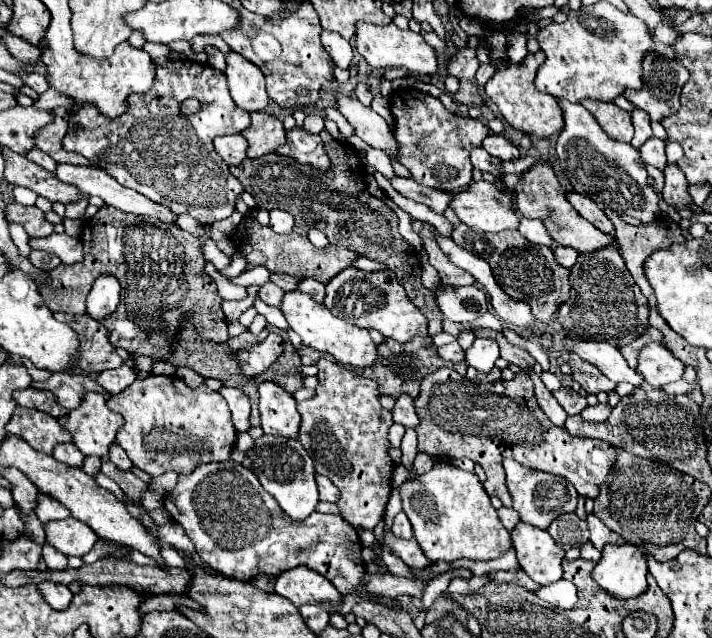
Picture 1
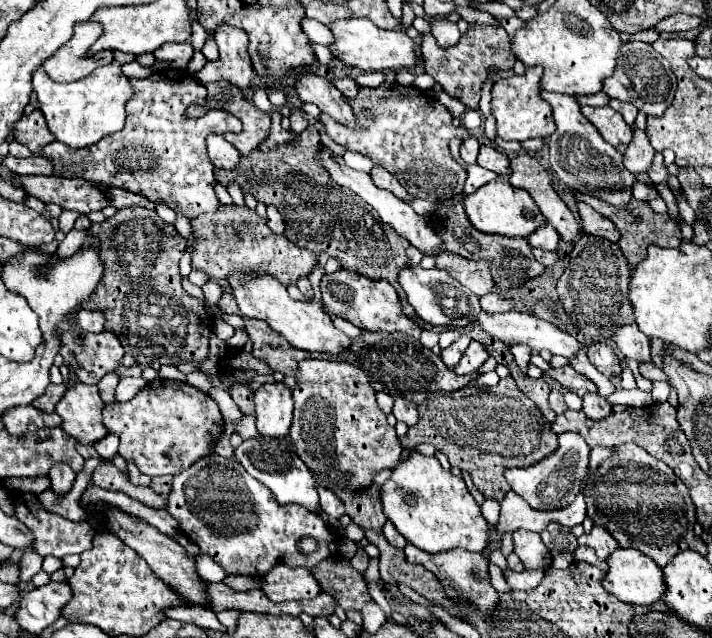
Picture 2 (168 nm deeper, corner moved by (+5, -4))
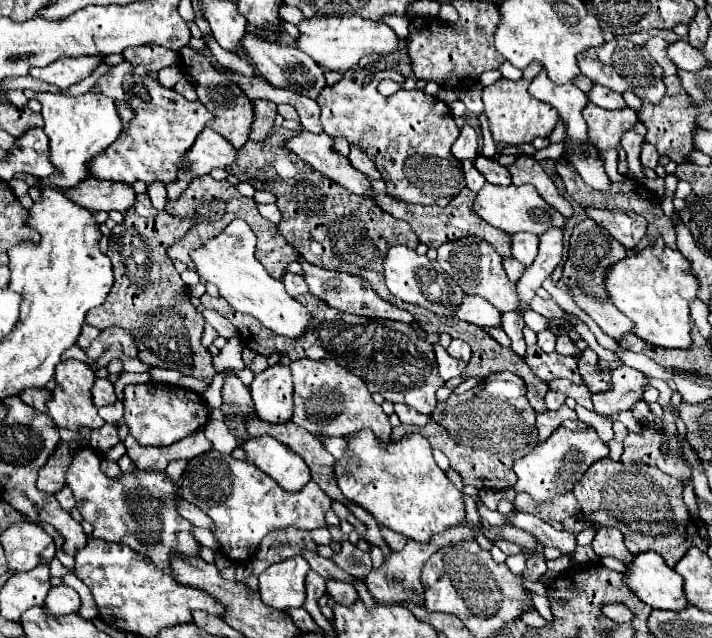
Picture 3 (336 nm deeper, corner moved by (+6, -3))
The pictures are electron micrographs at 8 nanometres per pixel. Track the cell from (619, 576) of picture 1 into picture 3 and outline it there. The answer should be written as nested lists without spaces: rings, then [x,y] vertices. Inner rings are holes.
[[[653,551],[641,553],[629,563],[627,585],[651,609],[681,611],[689,605],[683,591],[683,577]]]

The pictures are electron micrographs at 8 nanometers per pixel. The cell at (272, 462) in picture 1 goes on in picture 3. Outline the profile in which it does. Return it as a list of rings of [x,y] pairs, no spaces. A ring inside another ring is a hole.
[[[273,437],[249,439],[243,449],[247,451],[247,461],[269,473],[287,491],[299,491],[311,479],[307,463],[289,447],[275,441]]]

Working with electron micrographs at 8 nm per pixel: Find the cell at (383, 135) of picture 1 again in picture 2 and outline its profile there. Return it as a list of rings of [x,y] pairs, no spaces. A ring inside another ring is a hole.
[[[304,74],[300,78],[300,82],[296,84],[296,92],[302,102],[316,104],[324,114],[332,116],[342,126],[346,126],[346,128],[358,126],[352,106],[346,102],[346,98],[340,94],[340,90],[326,78],[316,76],[316,74]]]

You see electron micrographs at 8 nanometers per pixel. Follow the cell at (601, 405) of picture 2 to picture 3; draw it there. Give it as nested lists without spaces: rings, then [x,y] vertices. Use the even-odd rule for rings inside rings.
[[[555,379],[555,381],[549,383],[549,387],[555,389],[555,391],[565,393],[567,397],[573,397],[577,401],[577,405],[583,405],[585,409],[591,409],[591,405],[593,405],[591,403],[591,393],[589,393],[589,389],[585,385],[575,385],[575,383],[567,381],[567,379]]]

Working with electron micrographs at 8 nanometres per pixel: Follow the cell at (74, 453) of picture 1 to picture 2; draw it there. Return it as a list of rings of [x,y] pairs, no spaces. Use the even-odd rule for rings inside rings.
[[[58,462],[58,464],[54,464],[54,466],[50,468],[48,478],[50,478],[50,482],[52,482],[52,490],[54,490],[54,492],[66,494],[66,492],[72,488],[74,480],[76,480],[76,472],[74,472],[68,464]]]

